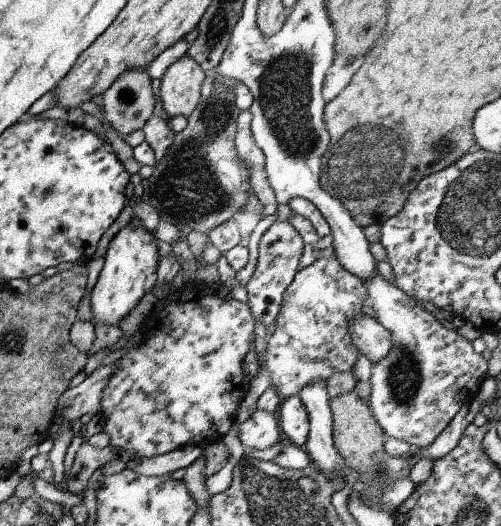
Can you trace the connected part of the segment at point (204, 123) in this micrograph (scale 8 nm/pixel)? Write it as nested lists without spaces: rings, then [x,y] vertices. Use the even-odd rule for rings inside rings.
[[[222,85],[221,88],[217,88],[217,91],[213,91],[208,100],[203,100],[201,105],[193,110],[193,114],[188,117],[189,122],[187,122],[186,128],[181,132],[175,133],[173,143],[169,146],[169,148],[167,148],[167,154],[165,154],[165,156],[163,156],[163,158],[156,163],[153,174],[151,174],[151,177],[148,178],[148,194],[150,198],[147,203],[157,210],[161,221],[168,222],[169,224],[176,226],[185,238],[190,232],[193,231],[209,235],[209,232],[211,232],[213,228],[217,228],[219,224],[223,224],[223,222],[227,222],[227,220],[232,220],[233,216],[235,216],[237,212],[241,211],[241,208],[245,208],[245,206],[247,206],[247,198],[249,198],[249,190],[251,189],[250,174],[246,169],[246,165],[240,160],[236,150],[236,123],[241,110],[236,107],[235,104],[235,92],[233,92],[233,90],[229,90],[227,86]]]

